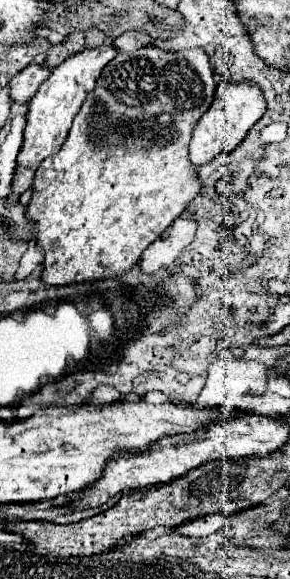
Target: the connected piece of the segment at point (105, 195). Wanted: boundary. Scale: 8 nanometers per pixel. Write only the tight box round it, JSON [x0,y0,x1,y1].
[26,47,216,285]

